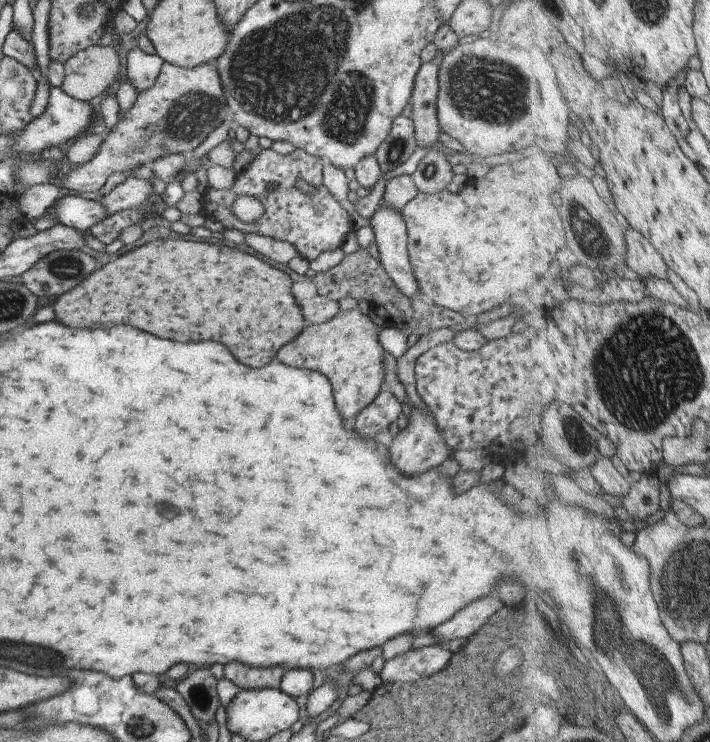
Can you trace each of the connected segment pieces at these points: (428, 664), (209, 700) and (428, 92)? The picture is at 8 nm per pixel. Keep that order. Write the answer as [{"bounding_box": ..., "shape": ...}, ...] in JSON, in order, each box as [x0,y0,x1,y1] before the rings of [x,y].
[{"bounding_box":[379,646,450,683],"shape":[[[421,646],[386,660],[379,672],[383,683],[406,683],[429,676],[441,670],[448,662],[450,652],[445,646]]]},{"bounding_box":[174,668,219,724],"shape":[[[197,668],[187,672],[187,676],[177,682],[174,690],[182,696],[191,714],[207,724],[219,703],[215,684],[216,680],[211,676],[209,668]]]},{"bounding_box":[406,61,441,148],"shape":[[[436,61],[423,63],[415,73],[406,113],[413,123],[415,148],[435,147],[441,131],[436,119],[438,91]]]}]

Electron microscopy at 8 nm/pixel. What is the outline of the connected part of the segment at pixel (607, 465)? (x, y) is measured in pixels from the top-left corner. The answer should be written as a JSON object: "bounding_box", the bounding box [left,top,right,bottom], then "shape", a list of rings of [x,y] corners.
{"bounding_box":[591,457,632,498],"shape":[[[598,457],[591,467],[591,475],[608,495],[622,498],[632,490],[632,483],[615,469],[615,464],[608,458]]]}

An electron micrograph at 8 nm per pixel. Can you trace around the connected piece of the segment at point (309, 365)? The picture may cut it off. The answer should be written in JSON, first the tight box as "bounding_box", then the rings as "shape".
{"bounding_box":[277,308,384,424],"shape":[[[358,308],[339,311],[327,322],[305,326],[285,348],[277,352],[277,360],[287,366],[322,373],[330,382],[335,408],[341,420],[349,424],[384,387],[380,362],[384,350],[376,342],[377,328],[381,327],[375,326],[368,315],[361,314]]]}

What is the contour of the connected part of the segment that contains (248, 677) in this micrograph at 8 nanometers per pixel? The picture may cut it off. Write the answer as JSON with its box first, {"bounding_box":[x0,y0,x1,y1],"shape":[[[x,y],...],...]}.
{"bounding_box":[223,664,283,689],"shape":[[[225,664],[223,666],[225,678],[233,682],[240,689],[278,688],[279,678],[283,674],[281,666],[271,668],[251,668],[245,664]]]}

